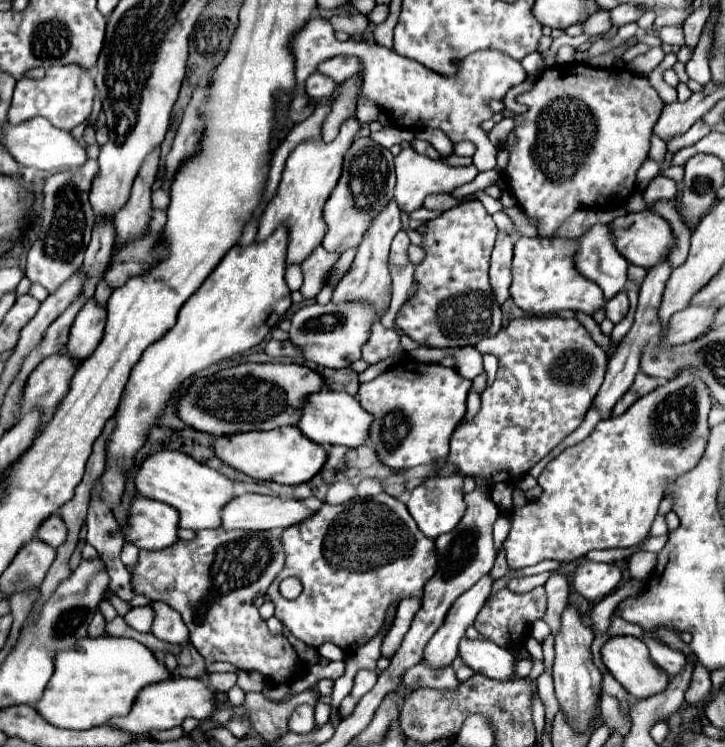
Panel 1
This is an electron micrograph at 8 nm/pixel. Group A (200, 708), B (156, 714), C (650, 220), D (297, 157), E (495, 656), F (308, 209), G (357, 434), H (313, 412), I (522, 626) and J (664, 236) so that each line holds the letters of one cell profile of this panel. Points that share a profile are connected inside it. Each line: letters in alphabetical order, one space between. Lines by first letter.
A B
C J
D F
E
G H
I

